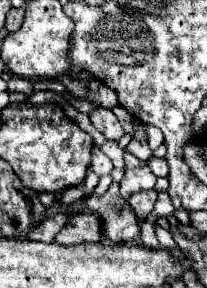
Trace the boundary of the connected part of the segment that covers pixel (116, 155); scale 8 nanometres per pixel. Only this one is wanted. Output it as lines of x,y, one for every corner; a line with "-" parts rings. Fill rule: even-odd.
107,141
103,147
103,153
113,161
115,169
125,169
125,163
123,163
123,155
125,155
125,149
121,149
115,141

